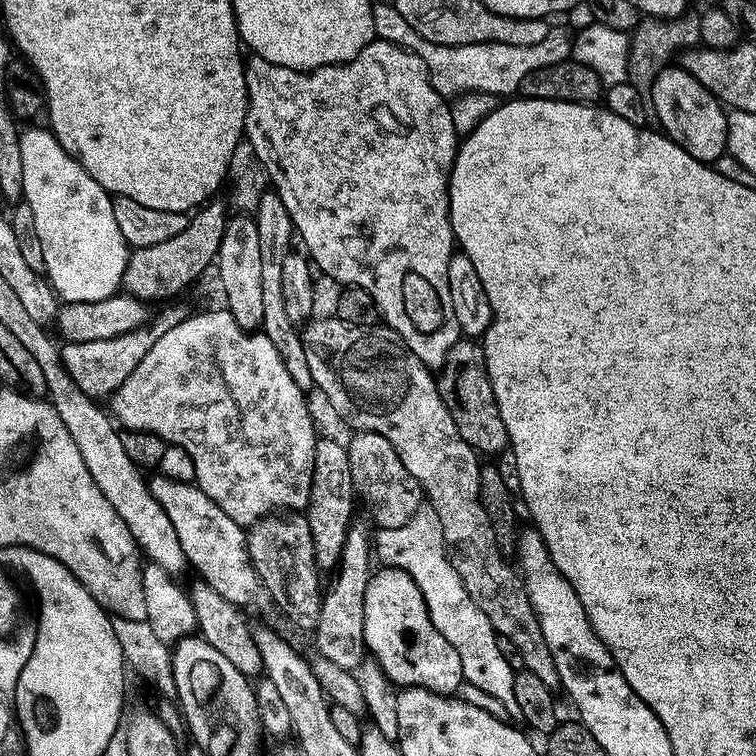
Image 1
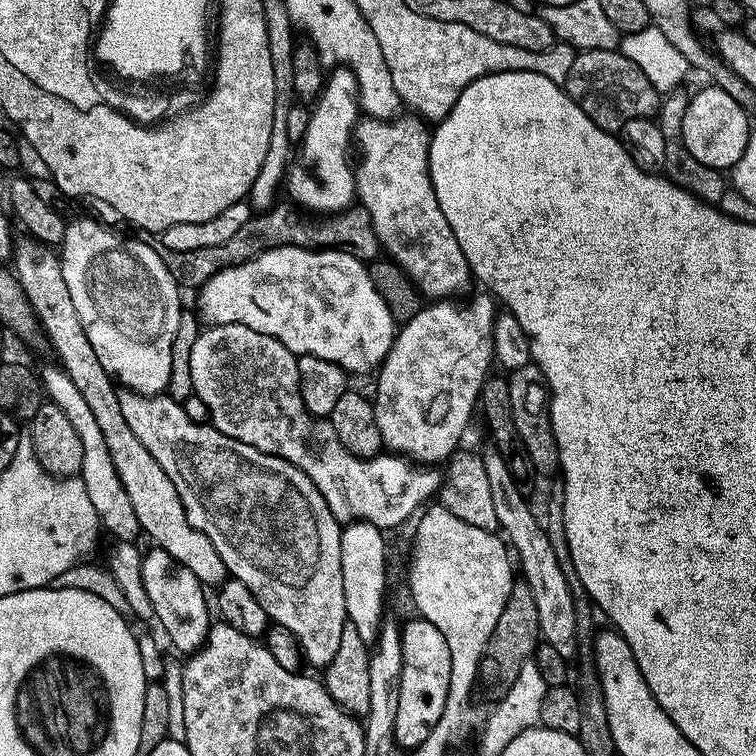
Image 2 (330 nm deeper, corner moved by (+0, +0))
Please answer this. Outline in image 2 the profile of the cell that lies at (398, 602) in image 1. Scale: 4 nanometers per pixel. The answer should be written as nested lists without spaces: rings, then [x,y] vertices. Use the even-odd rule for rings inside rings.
[[[415,618],[400,629],[402,674],[398,686],[398,710],[394,722],[396,743],[401,749],[415,750],[434,730],[441,717],[441,704],[447,702],[449,671],[452,668],[452,646],[440,628],[423,618]]]

